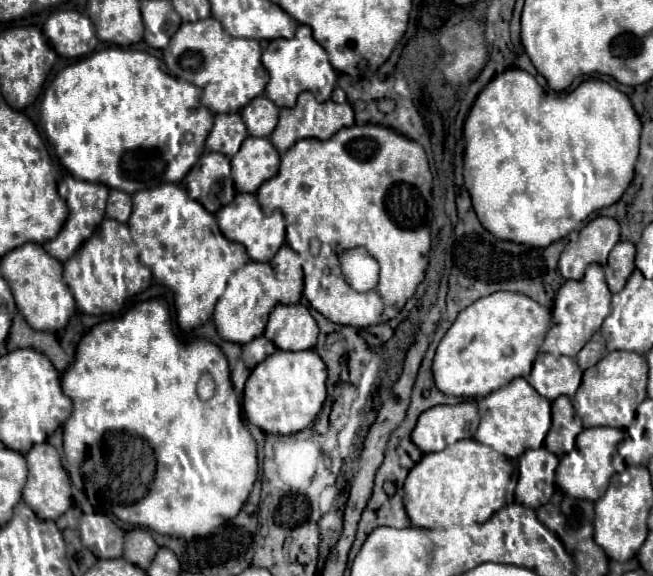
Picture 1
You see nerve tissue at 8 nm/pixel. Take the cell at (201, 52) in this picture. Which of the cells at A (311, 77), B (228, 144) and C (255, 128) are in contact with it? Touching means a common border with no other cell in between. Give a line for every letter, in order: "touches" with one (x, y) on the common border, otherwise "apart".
A: touches (266, 71)
B: touches (226, 112)
C: touches (249, 101)

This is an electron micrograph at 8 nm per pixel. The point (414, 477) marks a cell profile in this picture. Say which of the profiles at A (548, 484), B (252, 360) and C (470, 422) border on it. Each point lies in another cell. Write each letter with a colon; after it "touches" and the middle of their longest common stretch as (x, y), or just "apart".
A: touches (517, 481)
B: apart
C: touches (444, 448)

